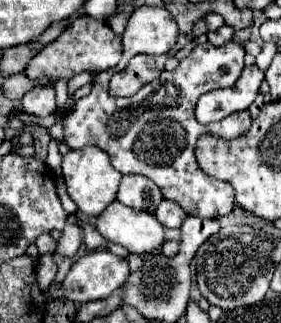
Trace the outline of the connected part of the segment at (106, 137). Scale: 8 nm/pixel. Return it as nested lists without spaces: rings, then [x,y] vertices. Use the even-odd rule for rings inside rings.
[[[230,41],[222,47],[214,47],[210,43],[196,45],[190,51],[190,55],[180,61],[178,69],[174,69],[174,71],[162,75],[160,79],[144,85],[132,97],[110,95],[108,93],[108,81],[110,81],[110,75],[114,73],[114,69],[102,71],[96,75],[90,95],[80,99],[76,103],[74,111],[64,117],[64,141],[70,145],[70,149],[82,149],[86,145],[96,145],[96,147],[104,149],[110,155],[112,165],[120,173],[124,173],[124,175],[126,173],[140,173],[140,175],[152,179],[160,187],[164,199],[176,201],[178,205],[182,205],[182,209],[188,215],[202,217],[202,219],[218,219],[218,217],[230,215],[230,211],[234,207],[234,187],[228,181],[218,181],[216,177],[210,177],[208,173],[204,173],[200,169],[198,159],[196,159],[196,141],[204,133],[210,133],[210,135],[216,135],[222,139],[240,137],[242,133],[246,133],[250,129],[252,117],[250,117],[250,111],[238,111],[238,113],[224,117],[222,121],[212,123],[212,125],[202,125],[194,117],[194,107],[196,107],[196,101],[202,93],[212,91],[216,87],[234,85],[236,79],[240,77],[242,69],[244,69],[244,47],[240,43]]]

